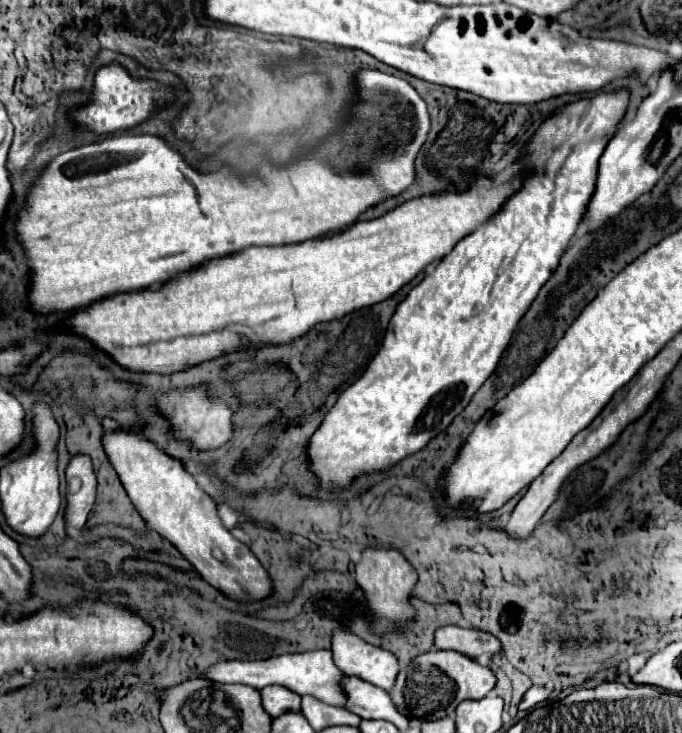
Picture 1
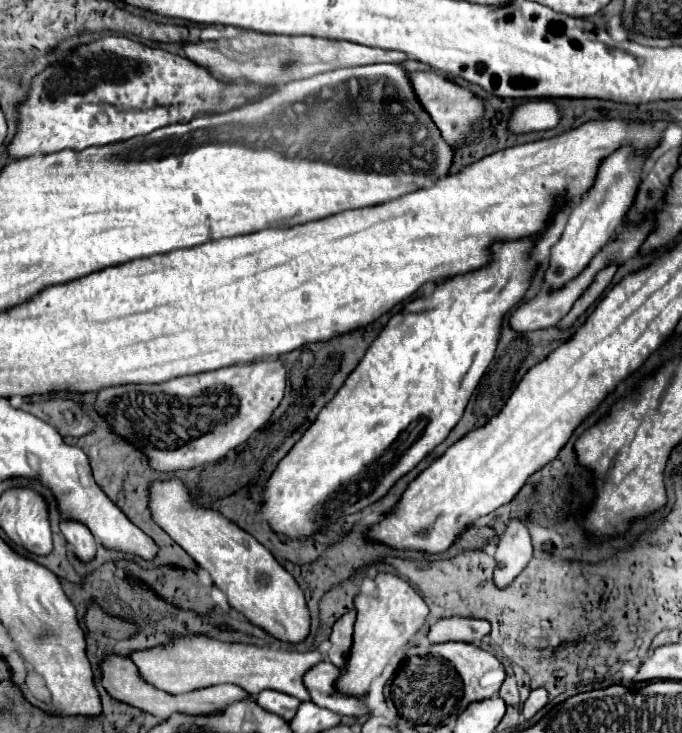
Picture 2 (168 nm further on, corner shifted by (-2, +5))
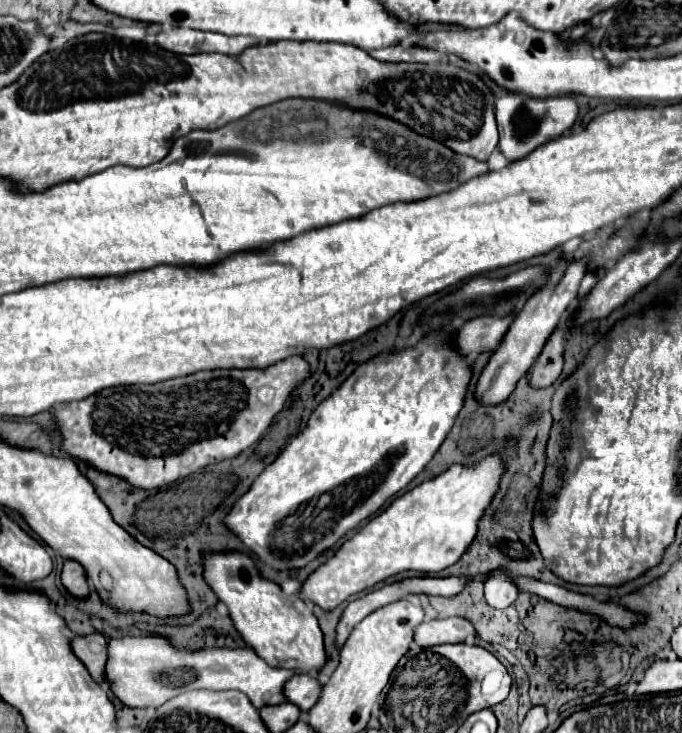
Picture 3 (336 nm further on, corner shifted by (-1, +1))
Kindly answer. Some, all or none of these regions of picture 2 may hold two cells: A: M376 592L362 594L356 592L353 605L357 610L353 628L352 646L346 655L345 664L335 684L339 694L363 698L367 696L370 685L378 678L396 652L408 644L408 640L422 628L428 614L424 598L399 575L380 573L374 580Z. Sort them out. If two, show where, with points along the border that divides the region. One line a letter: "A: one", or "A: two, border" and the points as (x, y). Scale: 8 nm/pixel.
A: one

